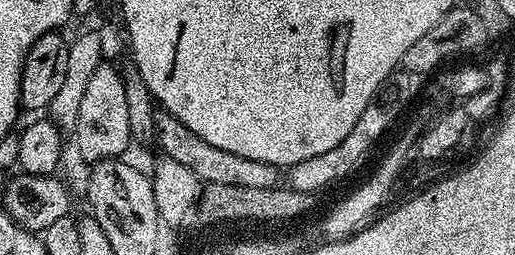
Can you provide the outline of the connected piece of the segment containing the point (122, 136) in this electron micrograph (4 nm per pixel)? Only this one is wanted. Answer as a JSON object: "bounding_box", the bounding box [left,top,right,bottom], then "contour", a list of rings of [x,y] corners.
{"bounding_box":[74,61,133,165],"contour":[[[108,61],[98,65],[83,92],[79,106],[77,125],[74,130],[76,147],[88,165],[95,165],[101,159],[115,159],[123,156],[128,143],[133,142],[130,129],[130,105],[126,105],[126,84],[121,68],[111,67]]]}

